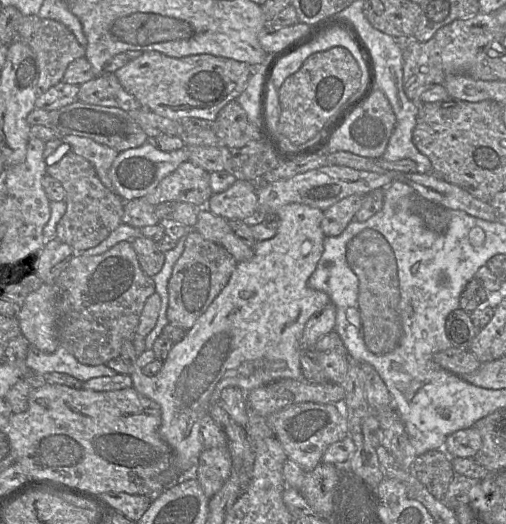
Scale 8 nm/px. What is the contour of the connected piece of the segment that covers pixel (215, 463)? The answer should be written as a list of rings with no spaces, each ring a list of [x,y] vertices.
[[[228,447],[204,448],[198,460],[197,469],[189,476],[194,476],[202,487],[205,495],[212,498],[228,480],[231,474],[232,460]]]

